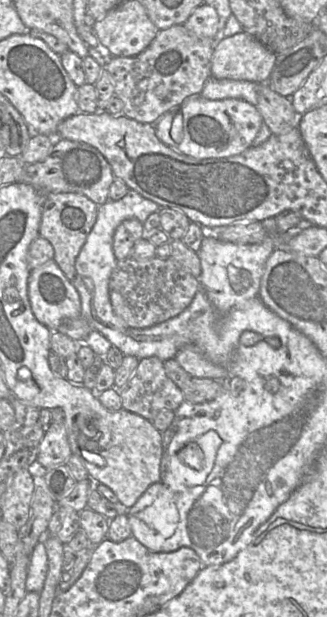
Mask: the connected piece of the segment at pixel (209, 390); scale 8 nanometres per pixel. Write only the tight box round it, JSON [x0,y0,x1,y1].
[163,358,222,402]

